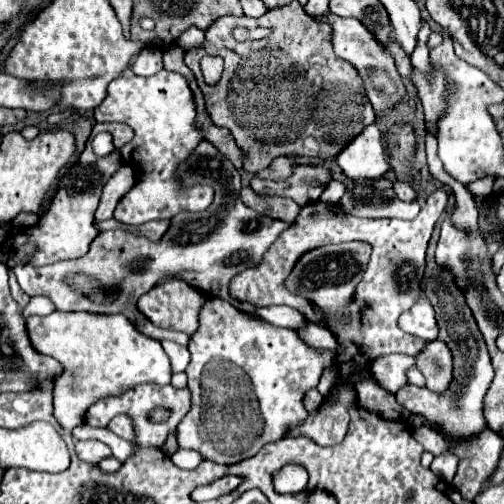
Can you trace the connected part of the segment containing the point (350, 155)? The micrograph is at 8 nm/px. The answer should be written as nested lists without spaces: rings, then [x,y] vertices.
[[[374,123],[368,125],[360,137],[354,137],[336,155],[336,163],[346,173],[346,177],[354,181],[380,179],[390,169],[388,157],[384,153],[382,131]]]

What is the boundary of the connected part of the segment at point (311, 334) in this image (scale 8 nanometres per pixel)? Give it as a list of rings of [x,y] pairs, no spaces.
[[[306,323],[304,327],[298,329],[298,333],[300,333],[300,337],[304,337],[304,341],[316,345],[318,349],[320,347],[332,349],[332,351],[336,349],[336,337],[328,329],[324,329],[324,327],[316,325],[316,323]]]

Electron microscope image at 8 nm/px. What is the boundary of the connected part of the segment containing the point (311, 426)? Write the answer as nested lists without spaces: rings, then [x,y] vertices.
[[[342,385],[326,399],[332,399],[332,403],[320,405],[316,411],[308,413],[308,417],[302,423],[288,429],[286,437],[308,437],[318,445],[340,443],[348,429],[348,411],[356,401],[356,393],[350,385]]]

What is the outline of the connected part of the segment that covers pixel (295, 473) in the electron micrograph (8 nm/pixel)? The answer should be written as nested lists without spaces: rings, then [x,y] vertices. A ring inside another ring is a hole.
[[[288,465],[284,469],[280,469],[274,477],[274,485],[280,489],[280,493],[298,493],[306,487],[308,481],[308,473],[304,467],[298,465]]]

